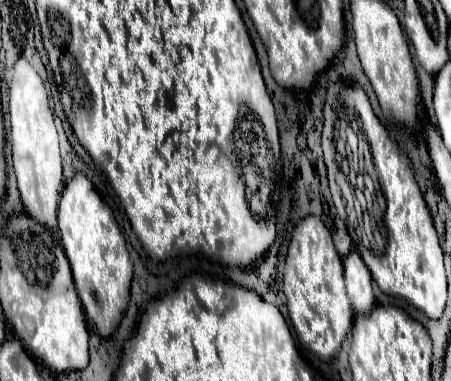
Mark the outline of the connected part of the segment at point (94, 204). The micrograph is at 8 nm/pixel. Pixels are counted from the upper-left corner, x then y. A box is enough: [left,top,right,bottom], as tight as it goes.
[59,173,133,337]

